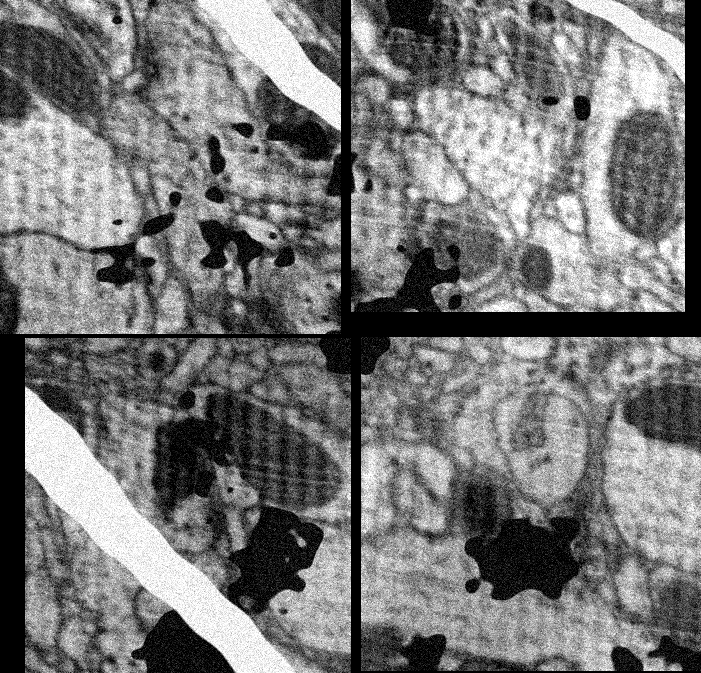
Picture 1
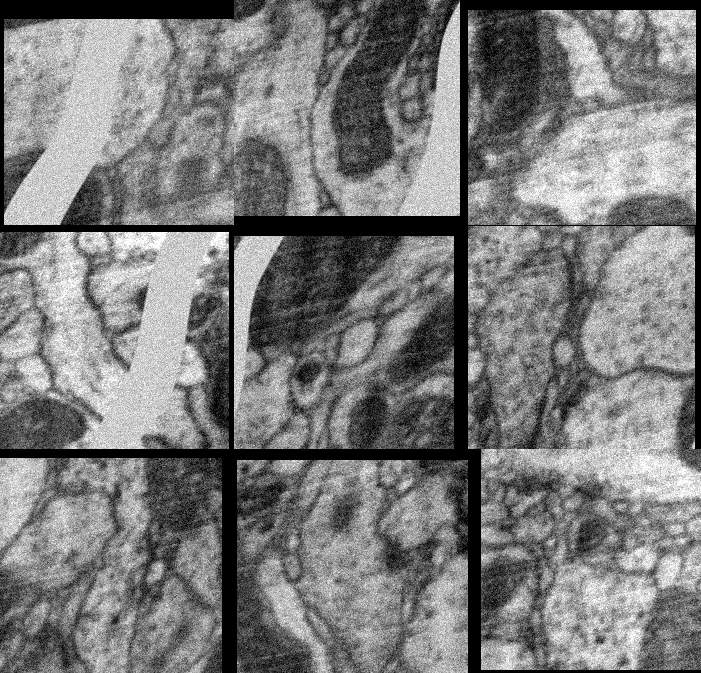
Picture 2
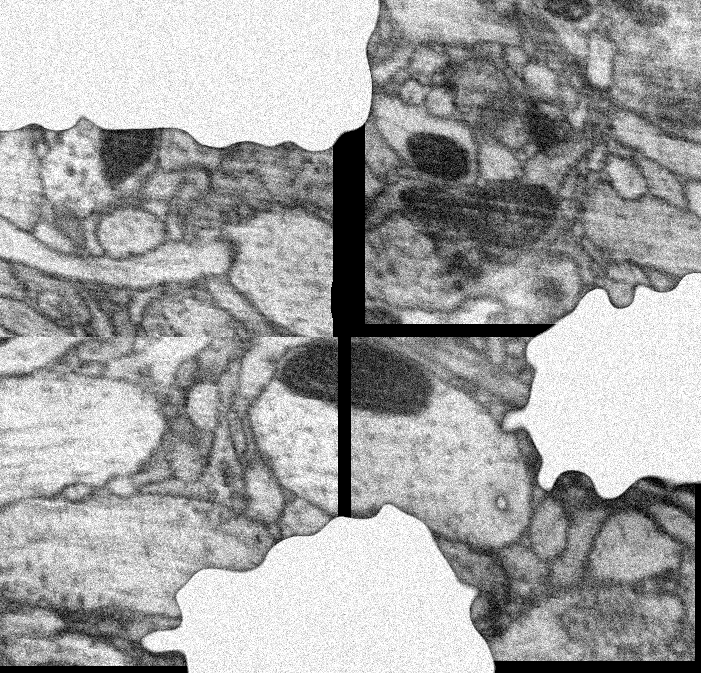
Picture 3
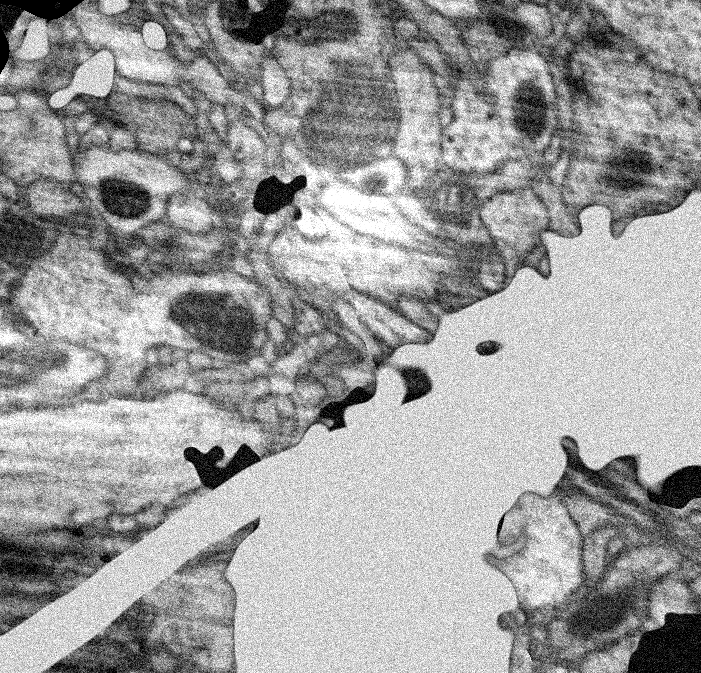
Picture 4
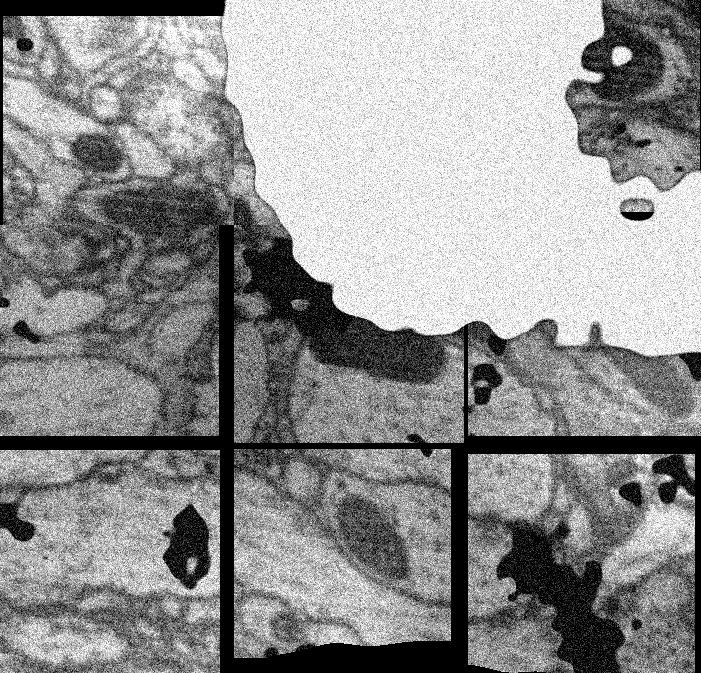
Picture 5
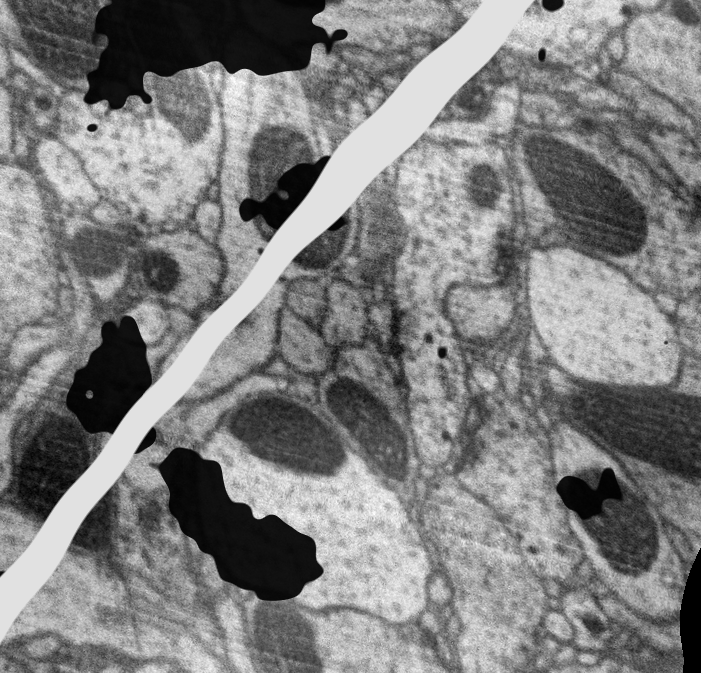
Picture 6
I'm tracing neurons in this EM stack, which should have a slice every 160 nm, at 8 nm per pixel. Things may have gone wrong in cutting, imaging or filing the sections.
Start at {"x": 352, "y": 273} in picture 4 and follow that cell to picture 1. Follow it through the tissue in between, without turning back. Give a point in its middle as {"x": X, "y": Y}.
{"x": 559, "y": 266}

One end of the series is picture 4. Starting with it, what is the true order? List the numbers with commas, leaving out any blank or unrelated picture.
4, 3, 5, 1, 6, 2

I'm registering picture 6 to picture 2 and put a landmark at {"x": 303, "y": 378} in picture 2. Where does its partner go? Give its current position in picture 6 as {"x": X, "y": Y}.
{"x": 46, "y": 104}

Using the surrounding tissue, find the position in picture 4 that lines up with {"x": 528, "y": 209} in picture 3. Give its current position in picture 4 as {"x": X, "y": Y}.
{"x": 204, "y": 246}

